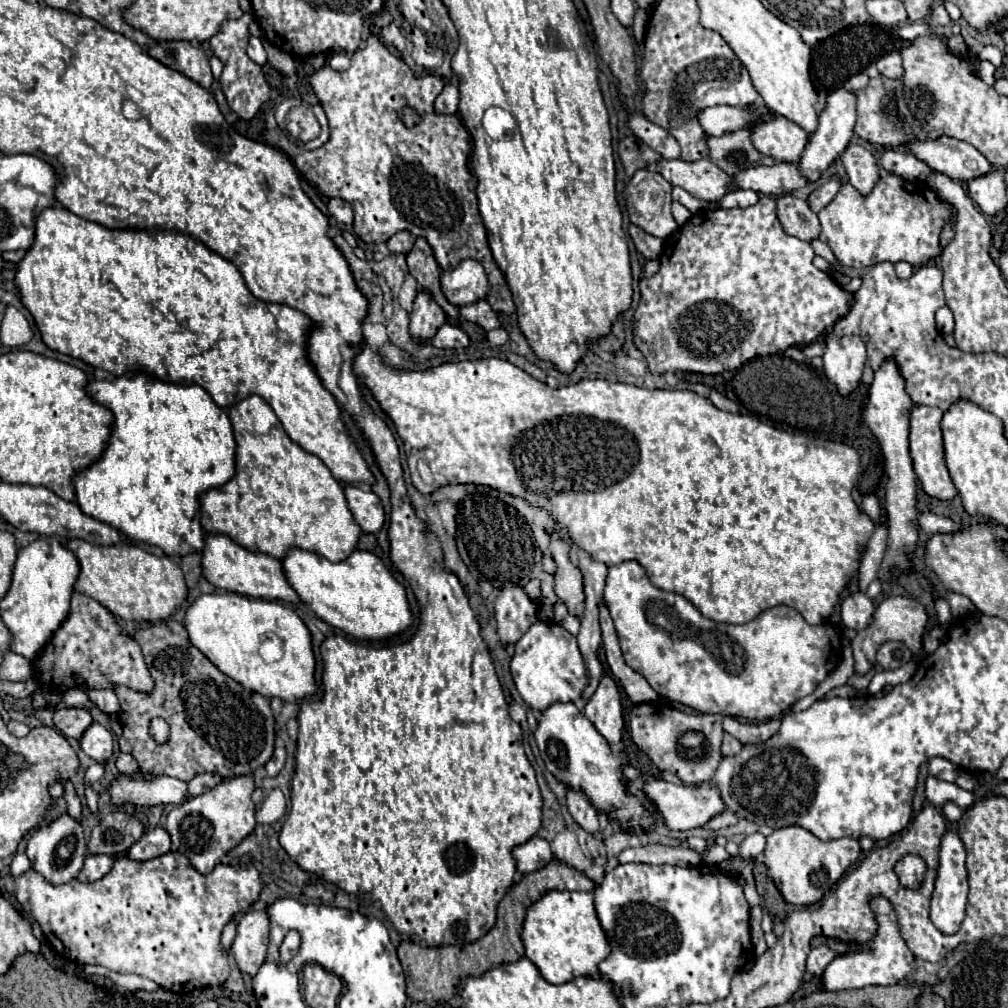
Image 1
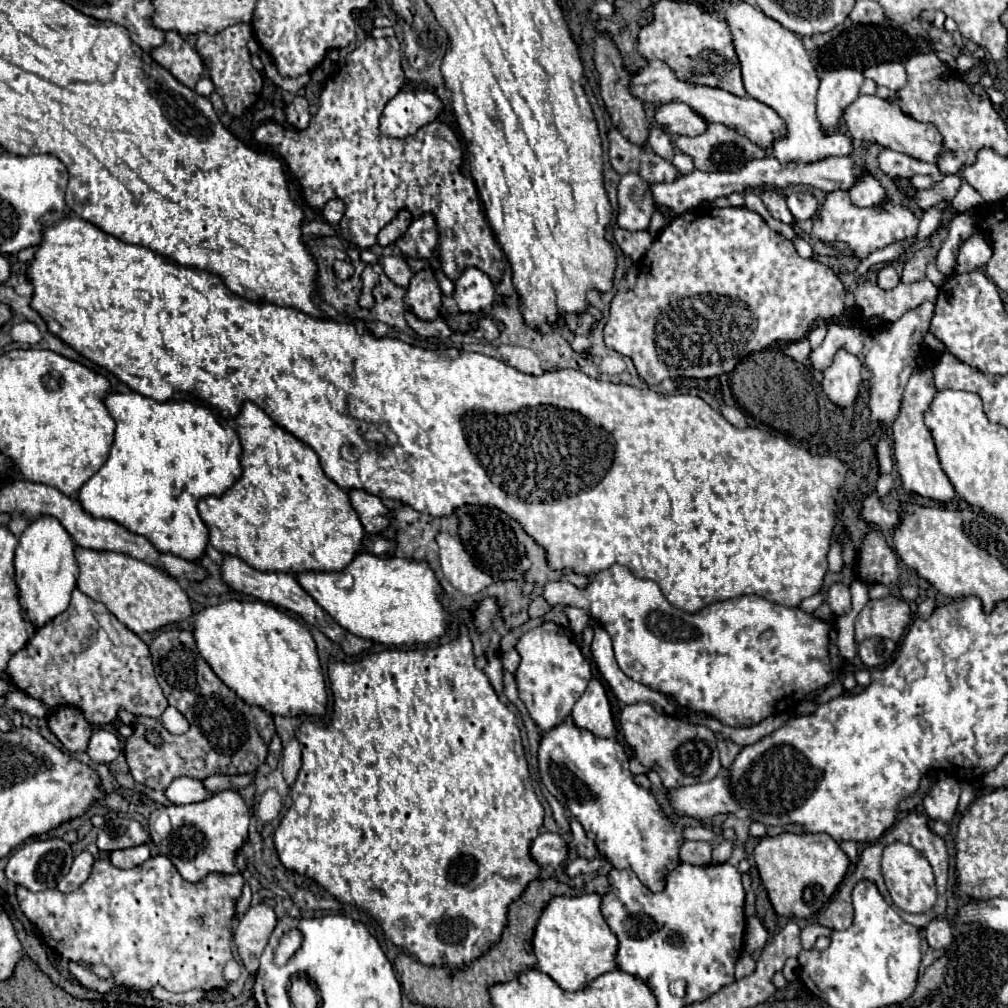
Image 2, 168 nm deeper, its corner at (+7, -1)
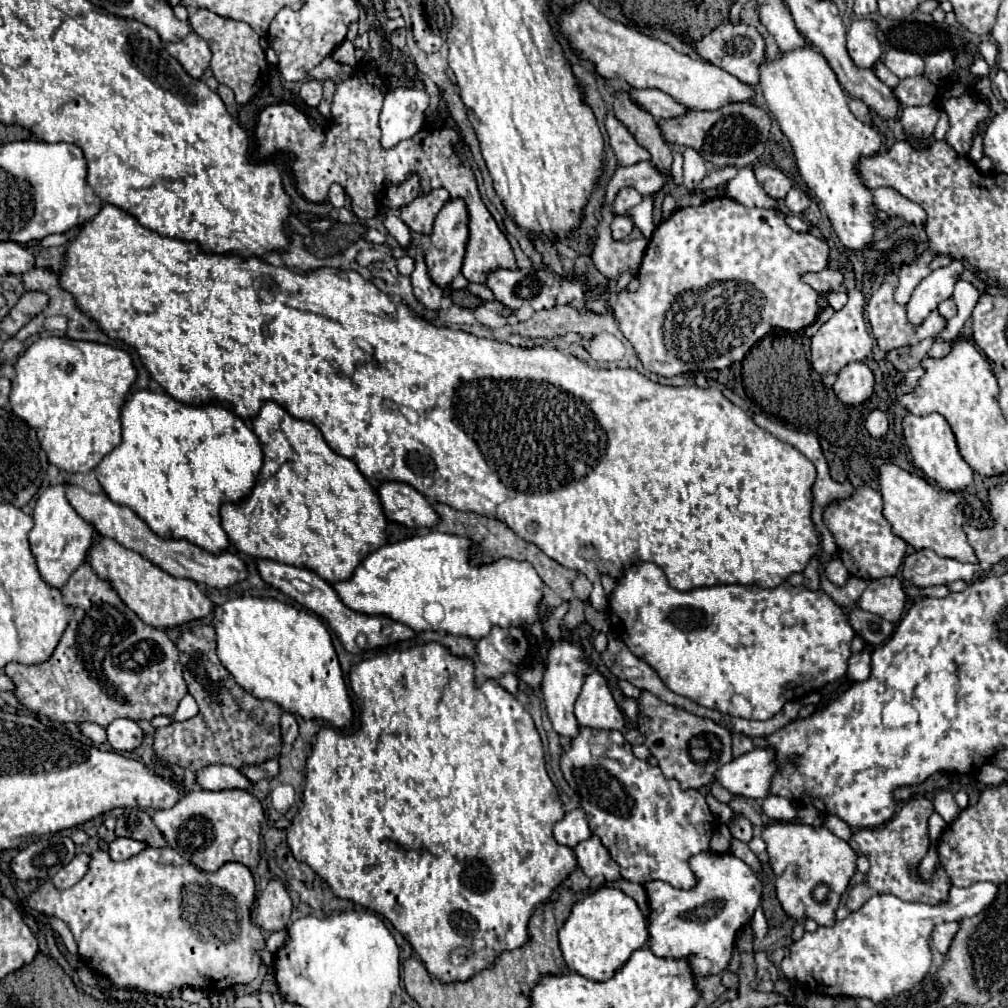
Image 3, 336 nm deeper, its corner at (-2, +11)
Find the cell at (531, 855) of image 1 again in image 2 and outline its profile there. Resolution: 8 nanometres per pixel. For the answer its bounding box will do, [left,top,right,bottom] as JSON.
[529,832,567,866]

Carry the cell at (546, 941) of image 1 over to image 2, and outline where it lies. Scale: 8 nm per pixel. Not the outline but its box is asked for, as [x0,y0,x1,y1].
[533,896,617,990]

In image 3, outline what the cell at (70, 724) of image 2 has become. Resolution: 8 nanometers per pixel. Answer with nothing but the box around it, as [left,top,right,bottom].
[80,724,106,744]

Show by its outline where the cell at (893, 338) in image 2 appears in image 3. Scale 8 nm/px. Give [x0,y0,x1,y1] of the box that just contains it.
[906,260,964,324]

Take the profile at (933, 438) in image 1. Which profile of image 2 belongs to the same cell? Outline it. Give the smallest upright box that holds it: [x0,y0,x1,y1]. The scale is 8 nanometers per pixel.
[893,368,955,502]

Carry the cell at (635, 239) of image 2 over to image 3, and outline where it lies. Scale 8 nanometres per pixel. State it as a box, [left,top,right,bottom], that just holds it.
[610,216,634,240]

